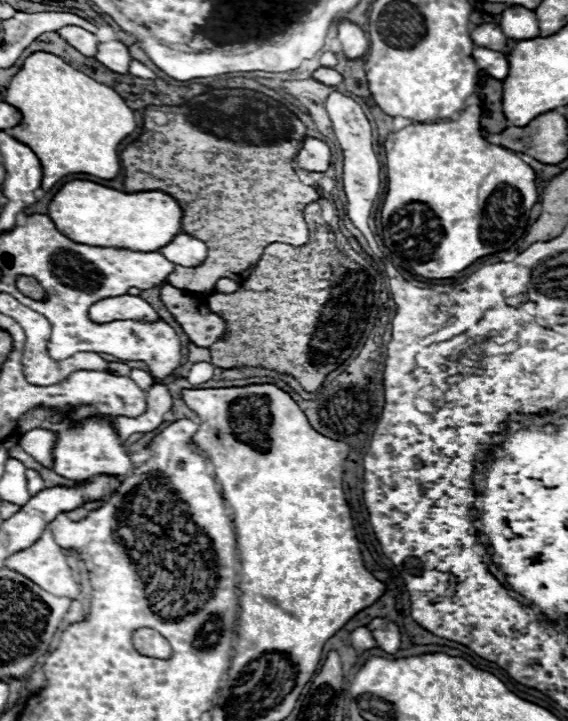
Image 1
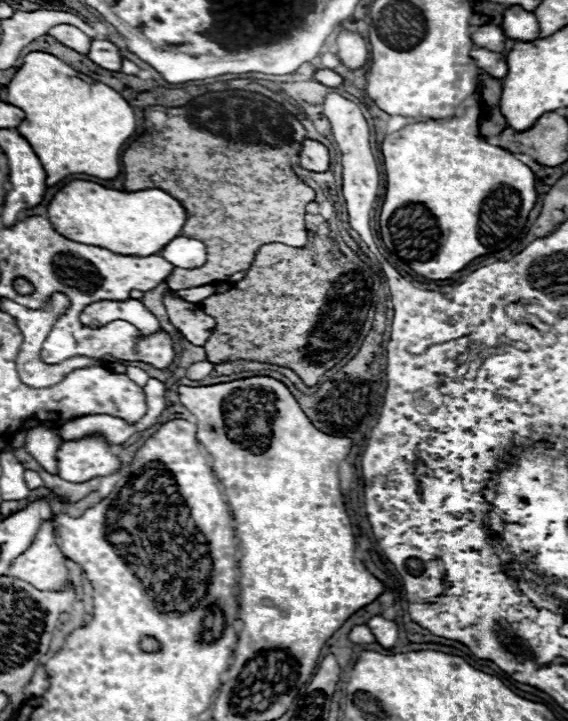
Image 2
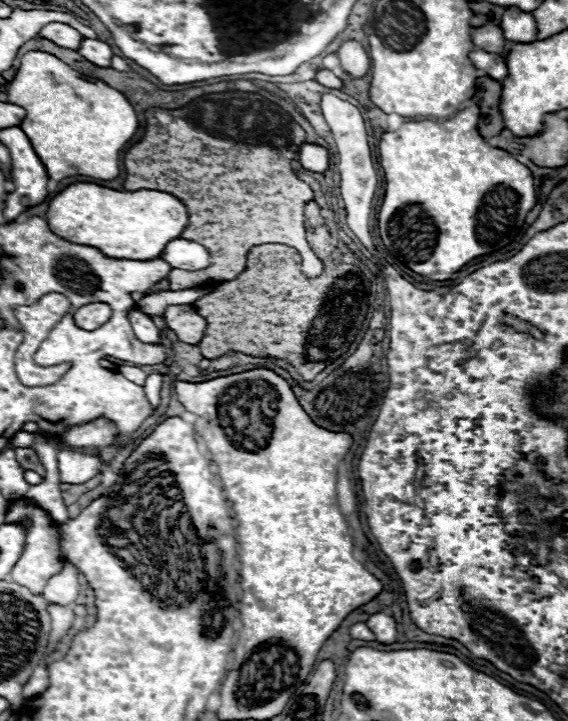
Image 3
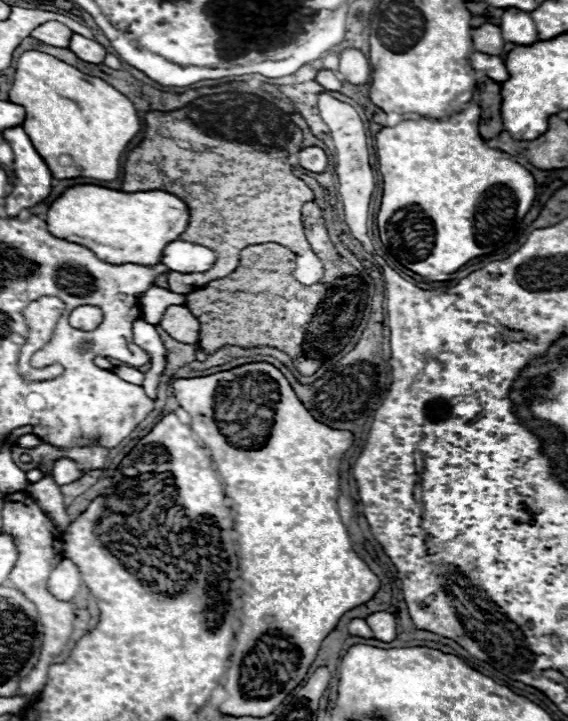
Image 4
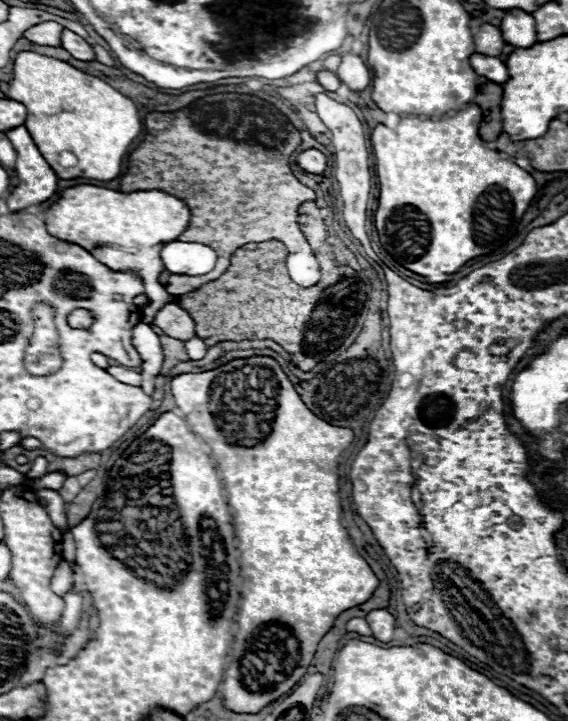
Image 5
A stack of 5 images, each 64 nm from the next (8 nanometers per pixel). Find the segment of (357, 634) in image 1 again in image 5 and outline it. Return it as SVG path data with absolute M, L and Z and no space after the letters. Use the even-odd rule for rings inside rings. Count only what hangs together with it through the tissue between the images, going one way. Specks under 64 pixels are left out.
M352 618L352 620L348 620L346 630L362 634L362 636L372 636L372 630L368 628L368 622L364 618Z

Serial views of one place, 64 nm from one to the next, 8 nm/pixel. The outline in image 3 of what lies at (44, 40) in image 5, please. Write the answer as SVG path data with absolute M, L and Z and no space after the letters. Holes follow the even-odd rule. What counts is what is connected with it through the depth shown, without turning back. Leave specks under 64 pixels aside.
M52 22L48 26L44 26L40 30L42 38L48 38L50 42L56 42L58 46L68 46L70 50L78 50L82 44L82 34L78 30L74 30L68 24L60 24L60 22Z

